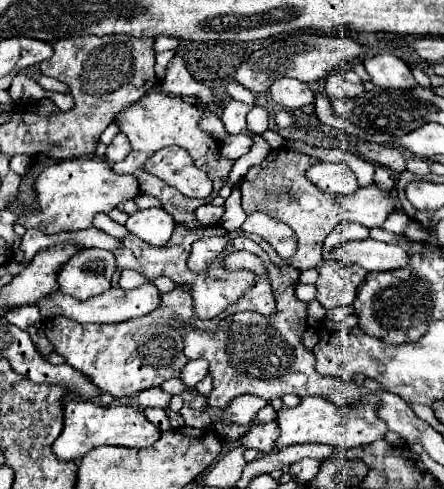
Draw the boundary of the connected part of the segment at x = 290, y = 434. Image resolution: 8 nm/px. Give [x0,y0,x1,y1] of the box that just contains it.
[275,396,383,450]

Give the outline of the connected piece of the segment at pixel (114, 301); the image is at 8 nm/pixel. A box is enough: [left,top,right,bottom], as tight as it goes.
[39,282,161,324]

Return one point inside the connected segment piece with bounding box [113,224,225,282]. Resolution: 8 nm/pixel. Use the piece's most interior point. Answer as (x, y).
(170, 260)

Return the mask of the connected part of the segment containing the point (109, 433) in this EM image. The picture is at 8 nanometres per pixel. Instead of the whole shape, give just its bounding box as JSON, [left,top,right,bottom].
[53,400,161,460]

